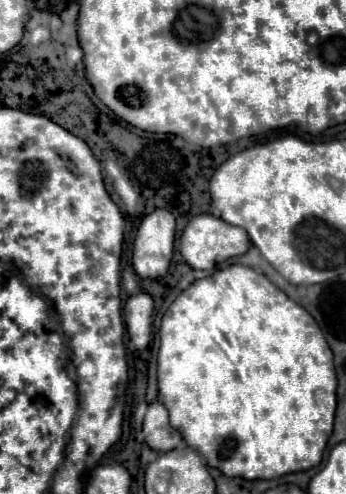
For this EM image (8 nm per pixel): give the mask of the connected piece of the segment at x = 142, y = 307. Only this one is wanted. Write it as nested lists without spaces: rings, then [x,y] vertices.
[[[148,293],[132,295],[124,305],[124,321],[130,335],[130,343],[136,349],[146,349],[152,333],[152,311],[154,303]]]

